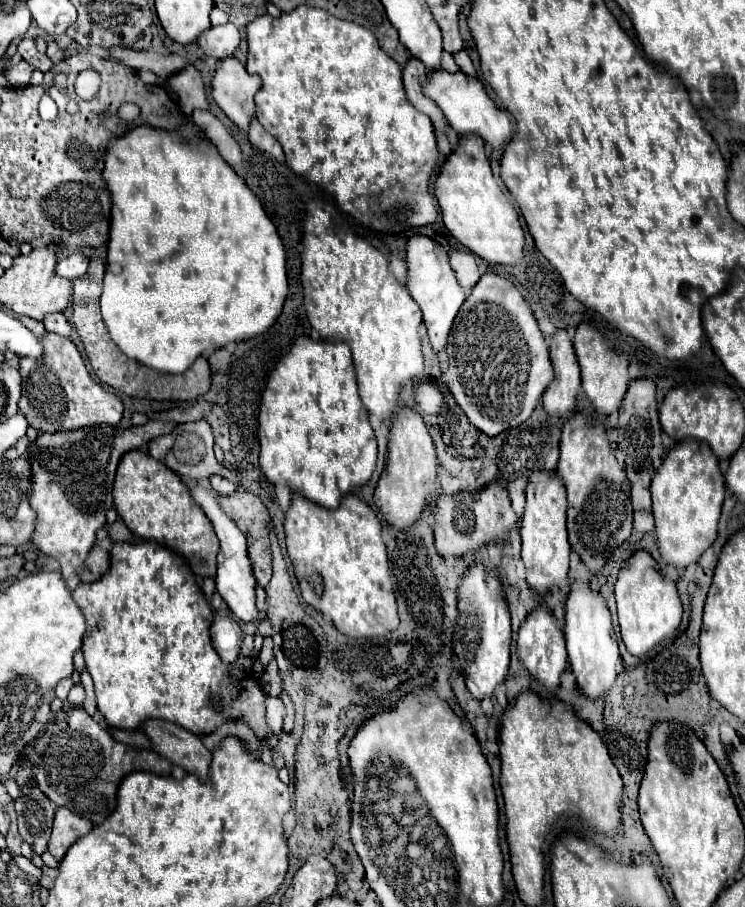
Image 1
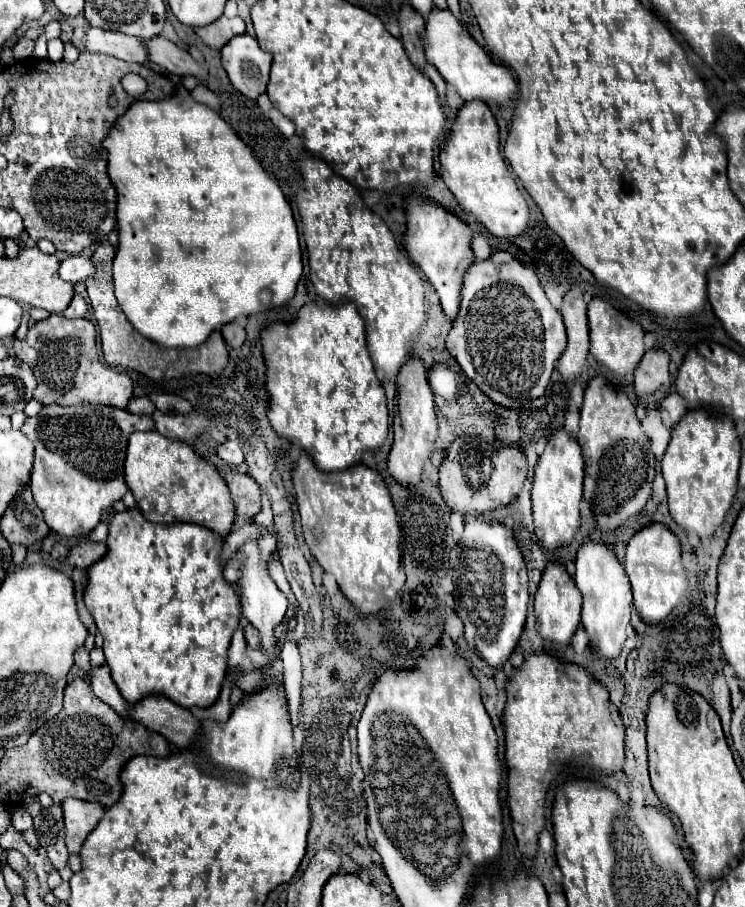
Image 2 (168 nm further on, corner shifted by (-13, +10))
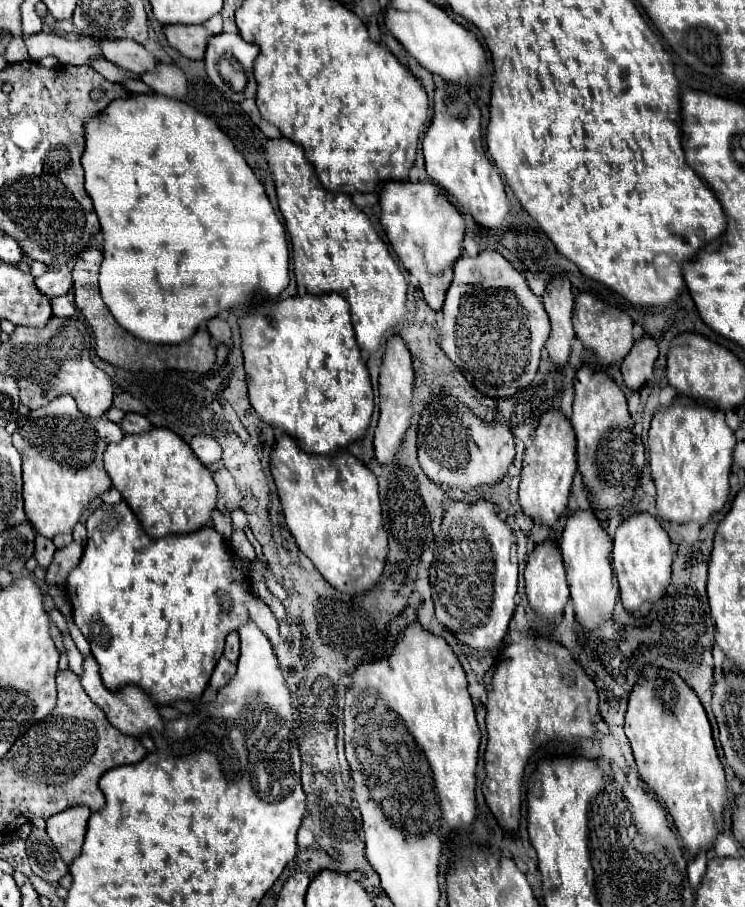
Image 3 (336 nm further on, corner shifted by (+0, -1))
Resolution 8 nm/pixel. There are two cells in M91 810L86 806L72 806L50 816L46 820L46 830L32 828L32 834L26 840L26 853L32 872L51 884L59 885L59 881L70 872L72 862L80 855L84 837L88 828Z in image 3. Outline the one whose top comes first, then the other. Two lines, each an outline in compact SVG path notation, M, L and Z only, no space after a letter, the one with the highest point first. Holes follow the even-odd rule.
M72 806L46 820L46 833L66 865L80 855L90 816L90 808Z
M34 827L31 833L26 840L26 853L32 872L51 884L59 885L63 876L70 872L70 866L63 862L46 830Z

